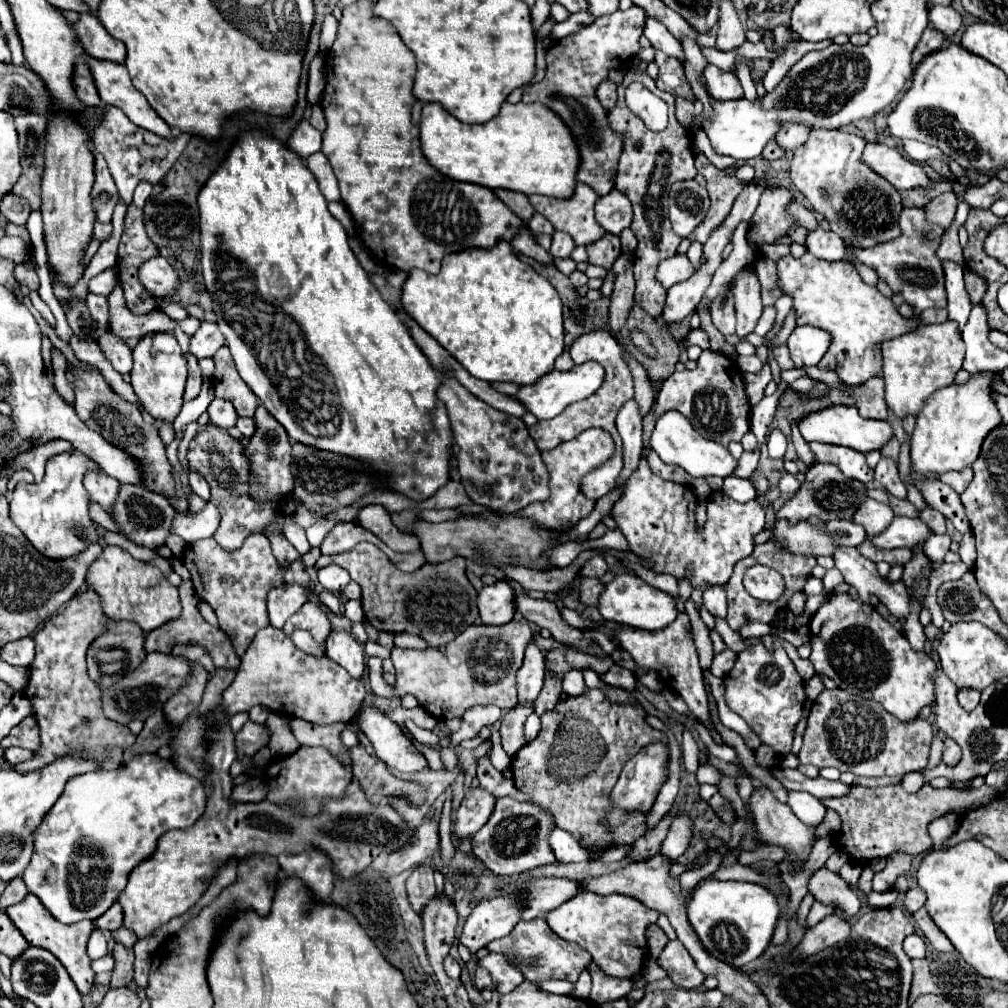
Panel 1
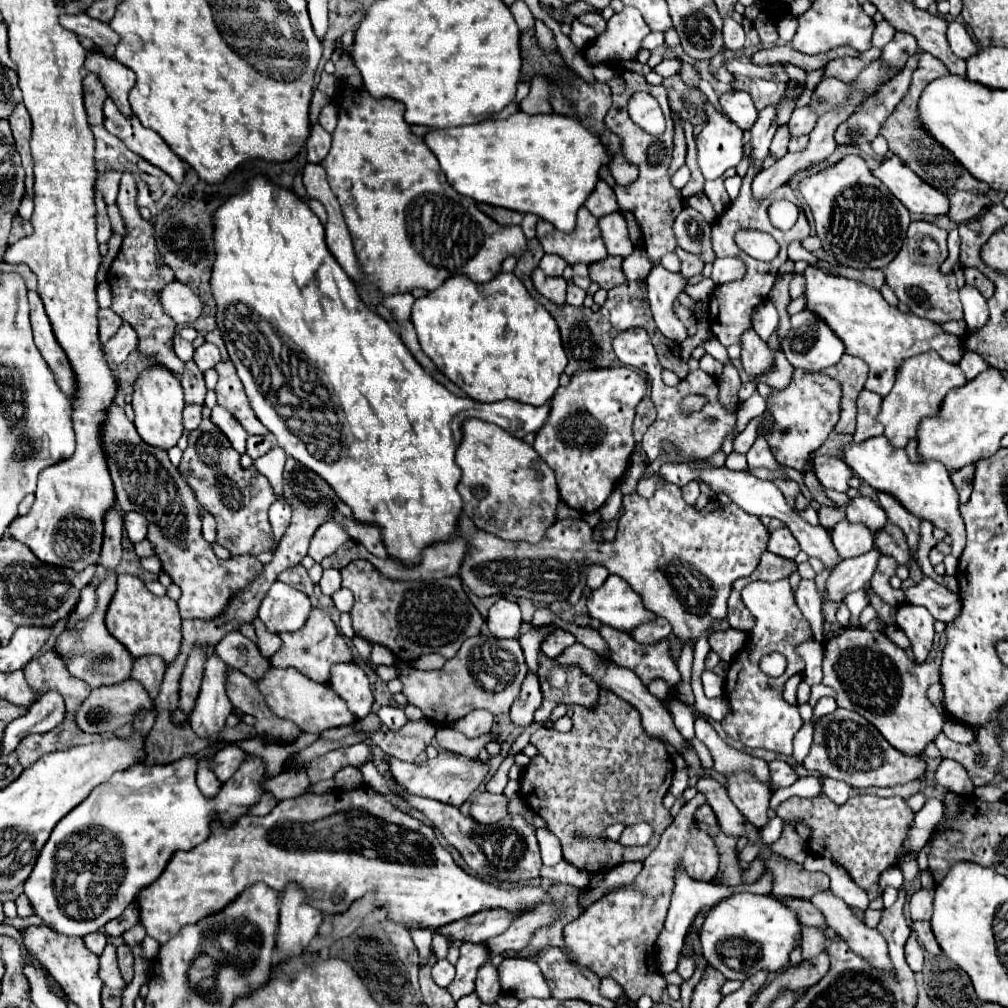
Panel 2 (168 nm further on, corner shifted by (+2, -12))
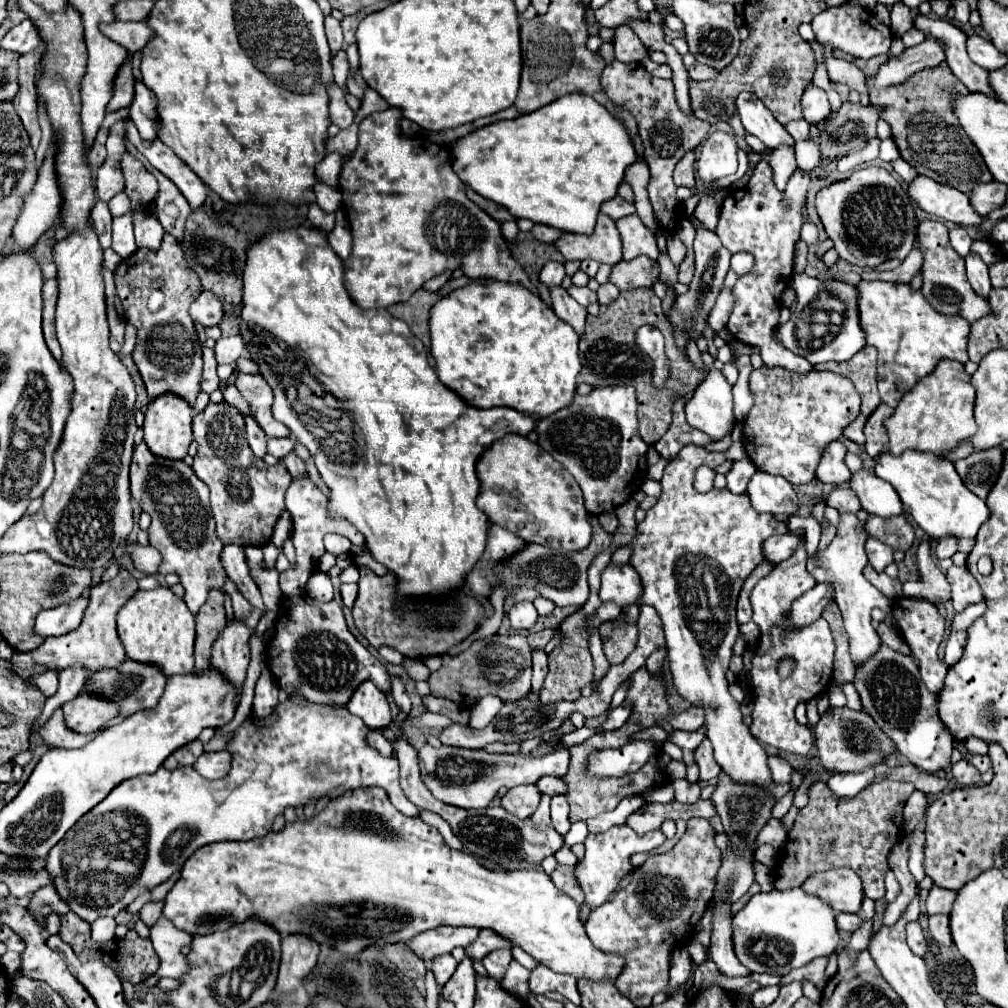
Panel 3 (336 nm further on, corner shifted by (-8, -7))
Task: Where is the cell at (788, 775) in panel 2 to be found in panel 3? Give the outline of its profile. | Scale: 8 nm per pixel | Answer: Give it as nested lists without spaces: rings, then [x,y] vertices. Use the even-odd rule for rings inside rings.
[[[768,757],[768,767],[772,769],[772,779],[776,783],[788,783],[794,769],[788,761],[784,761],[782,757]]]

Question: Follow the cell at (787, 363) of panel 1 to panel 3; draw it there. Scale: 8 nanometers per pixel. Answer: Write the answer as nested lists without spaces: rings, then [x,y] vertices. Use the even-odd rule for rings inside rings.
[[[880,405],[868,419],[866,427],[864,427],[864,435],[866,435],[866,453],[876,461],[876,457],[880,457],[880,453],[886,451],[888,445],[888,435],[884,431],[884,419],[888,419],[894,413],[892,407],[888,405]]]

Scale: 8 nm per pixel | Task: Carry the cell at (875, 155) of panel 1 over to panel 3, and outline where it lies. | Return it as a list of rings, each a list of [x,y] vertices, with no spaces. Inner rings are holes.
[[[918,175],[908,187],[908,195],[918,203],[918,207],[938,219],[952,221],[956,225],[980,225],[984,219],[972,209],[968,197],[952,187],[940,185],[924,175]]]

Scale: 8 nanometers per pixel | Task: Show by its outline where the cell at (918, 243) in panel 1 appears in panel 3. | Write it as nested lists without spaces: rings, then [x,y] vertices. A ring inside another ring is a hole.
[[[940,221],[920,223],[920,247],[924,253],[922,293],[928,299],[928,303],[934,305],[934,309],[944,315],[962,315],[968,321],[978,321],[980,317],[986,317],[990,313],[988,299],[974,293],[970,281],[966,279],[964,259],[950,247],[948,229]]]

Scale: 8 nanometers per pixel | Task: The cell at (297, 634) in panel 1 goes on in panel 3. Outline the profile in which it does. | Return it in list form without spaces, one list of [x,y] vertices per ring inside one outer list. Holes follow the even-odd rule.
[[[224,545],[220,557],[222,557],[222,565],[224,565],[226,575],[236,583],[240,593],[252,603],[252,607],[266,611],[262,597],[260,597],[260,589],[256,587],[254,579],[250,577],[250,567],[246,563],[244,549],[238,545]]]

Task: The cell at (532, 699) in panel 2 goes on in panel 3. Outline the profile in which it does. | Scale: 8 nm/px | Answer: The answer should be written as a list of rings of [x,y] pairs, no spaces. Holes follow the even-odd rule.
[[[534,651],[532,653],[532,691],[538,693],[544,679],[548,673],[548,661],[546,661],[546,653],[544,651]]]

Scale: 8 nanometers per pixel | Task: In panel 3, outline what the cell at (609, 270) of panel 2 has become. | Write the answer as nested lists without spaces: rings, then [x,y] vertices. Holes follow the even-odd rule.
[[[636,257],[634,261],[620,261],[612,267],[610,281],[620,289],[652,287],[660,279],[660,265],[648,257]]]

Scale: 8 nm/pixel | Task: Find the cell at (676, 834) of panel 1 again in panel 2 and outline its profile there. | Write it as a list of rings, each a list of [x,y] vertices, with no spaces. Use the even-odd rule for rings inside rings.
[[[682,864],[676,866],[676,874],[674,874],[674,890],[672,890],[672,900],[670,900],[670,908],[668,908],[668,916],[666,916],[666,924],[664,924],[664,930],[660,932],[658,936],[658,942],[656,942],[656,960],[658,960],[658,968],[660,972],[672,972],[676,970],[676,964],[678,964],[678,954],[684,946],[684,936],[690,928],[690,924],[694,922],[698,910],[706,908],[706,906],[714,906],[718,900],[726,898],[726,896],[732,896],[736,892],[744,892],[744,886],[718,886],[718,884],[708,884],[708,882],[702,882],[702,880],[694,880],[686,874],[686,870],[682,868]]]

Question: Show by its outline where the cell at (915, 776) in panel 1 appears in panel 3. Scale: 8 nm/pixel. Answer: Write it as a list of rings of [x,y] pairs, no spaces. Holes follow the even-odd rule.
[[[914,791],[906,805],[904,805],[904,831],[910,833],[916,829],[916,825],[924,819],[924,813],[926,813],[926,795],[922,791]]]

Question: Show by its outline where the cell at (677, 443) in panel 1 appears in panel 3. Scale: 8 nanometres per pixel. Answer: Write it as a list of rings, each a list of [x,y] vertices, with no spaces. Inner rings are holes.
[[[756,471],[756,475],[748,483],[746,493],[752,499],[752,507],[760,513],[772,513],[772,515],[796,513],[798,499],[792,485],[784,481],[784,477]]]

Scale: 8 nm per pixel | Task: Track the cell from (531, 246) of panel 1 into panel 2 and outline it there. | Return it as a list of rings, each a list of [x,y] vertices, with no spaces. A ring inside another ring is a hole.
[[[534,268],[532,284],[548,300],[552,300],[556,304],[564,304],[566,302],[566,280],[564,278],[560,278],[560,276],[558,278],[550,278],[550,276],[542,274],[542,268]]]

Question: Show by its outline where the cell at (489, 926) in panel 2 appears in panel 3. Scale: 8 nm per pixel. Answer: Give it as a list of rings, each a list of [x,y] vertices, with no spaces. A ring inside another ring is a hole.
[[[440,927],[428,929],[408,941],[408,949],[416,953],[420,959],[430,961],[432,957],[450,953],[454,947],[466,947],[478,937],[480,929],[476,927]]]

